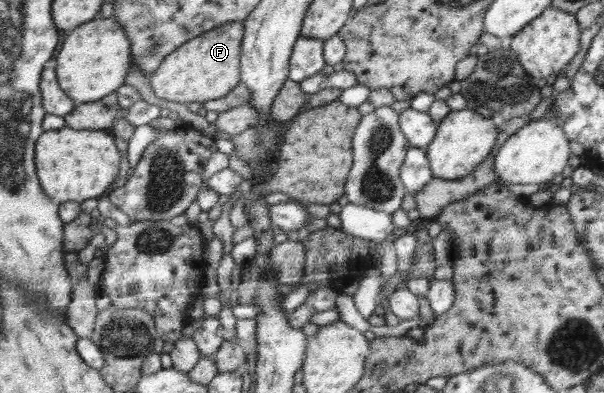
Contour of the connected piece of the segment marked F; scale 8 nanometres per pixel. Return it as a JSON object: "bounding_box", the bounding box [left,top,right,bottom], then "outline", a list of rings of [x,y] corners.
{"bounding_box":[151,21,245,106],"outline":[[[243,21],[229,22],[202,37],[194,38],[170,54],[151,78],[156,96],[190,106],[229,95],[242,80],[242,40],[245,30]]]}

